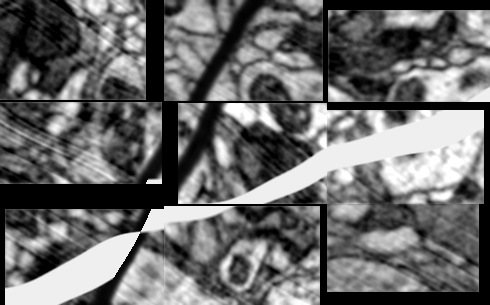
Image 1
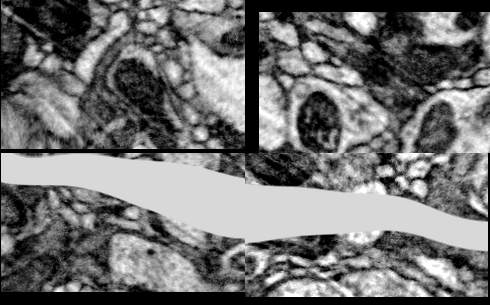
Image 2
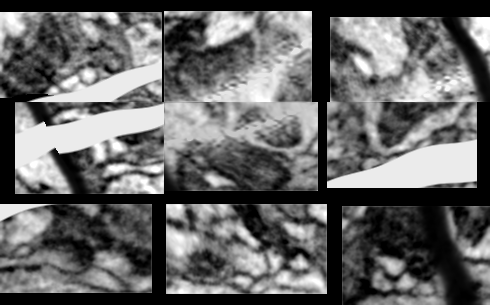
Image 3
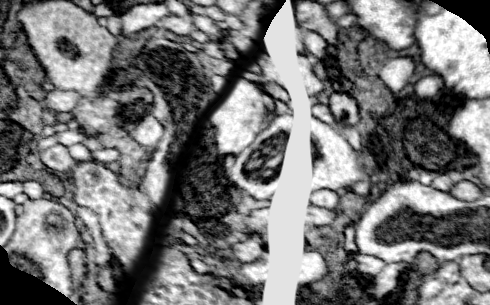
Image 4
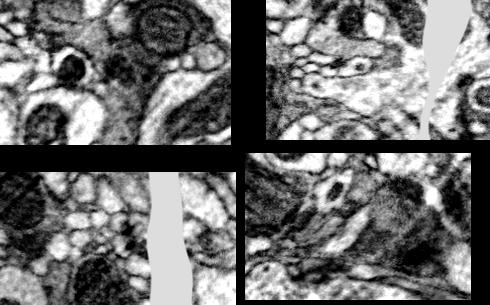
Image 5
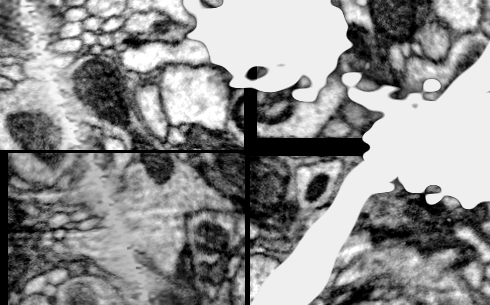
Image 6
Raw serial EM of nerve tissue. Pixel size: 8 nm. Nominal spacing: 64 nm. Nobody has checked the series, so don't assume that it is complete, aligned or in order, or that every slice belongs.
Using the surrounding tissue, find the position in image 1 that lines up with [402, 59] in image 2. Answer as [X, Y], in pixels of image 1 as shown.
[364, 43]

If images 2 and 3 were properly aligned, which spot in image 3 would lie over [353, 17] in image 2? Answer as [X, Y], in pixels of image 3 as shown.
[319, 210]

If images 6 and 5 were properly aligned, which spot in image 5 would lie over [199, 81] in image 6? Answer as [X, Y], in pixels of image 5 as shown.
[229, 288]

